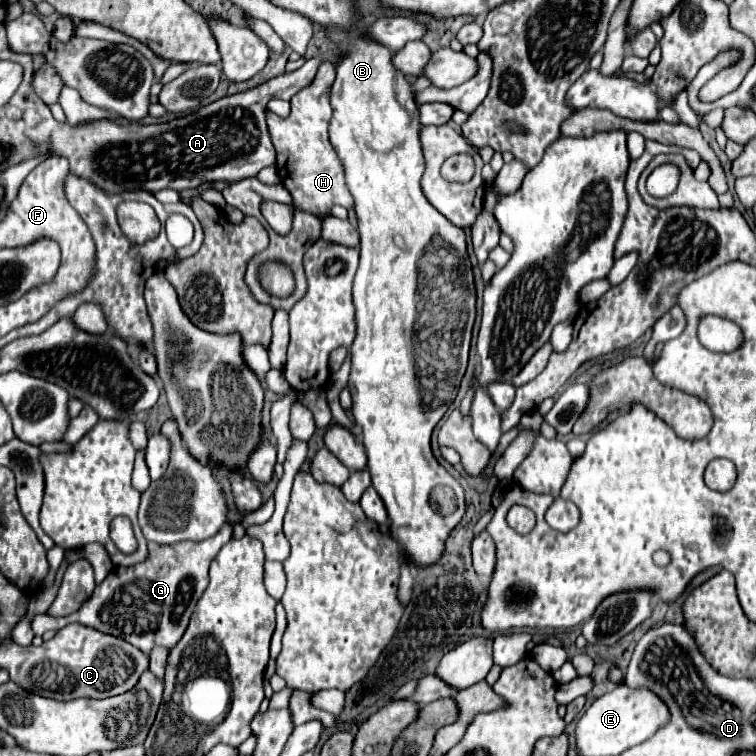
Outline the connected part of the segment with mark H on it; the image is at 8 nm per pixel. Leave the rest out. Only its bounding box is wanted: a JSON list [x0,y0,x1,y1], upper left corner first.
[260,61,354,235]

